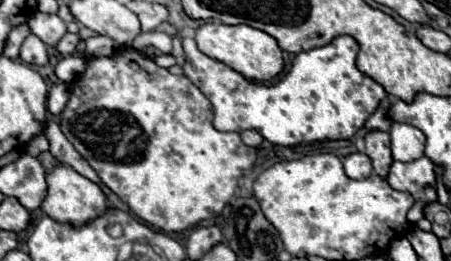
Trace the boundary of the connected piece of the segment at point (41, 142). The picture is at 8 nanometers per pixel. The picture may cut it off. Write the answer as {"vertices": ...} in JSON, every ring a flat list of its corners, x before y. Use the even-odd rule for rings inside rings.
{"vertices":[[37,134,35,138,31,138,25,148,25,152,29,152,31,156,37,156,39,152,45,152,45,150,49,150,49,140,45,134]]}

